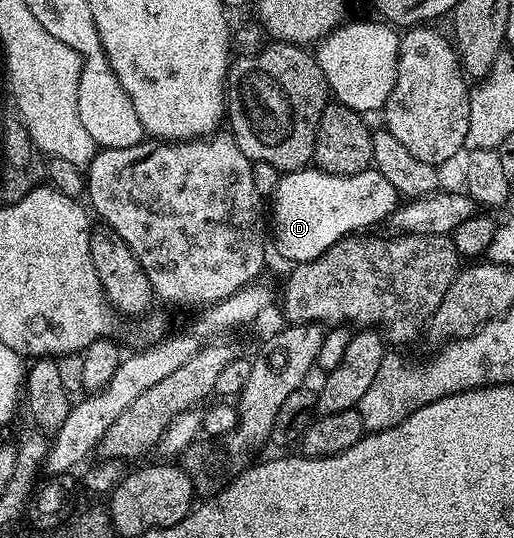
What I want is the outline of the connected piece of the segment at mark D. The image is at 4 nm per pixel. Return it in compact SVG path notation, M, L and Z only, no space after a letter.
M309 166L304 170L298 170L296 172L286 172L282 175L281 181L277 184L277 189L273 192L271 197L271 240L277 243L277 252L285 260L290 260L290 265L296 266L298 264L306 264L309 260L319 258L325 253L328 248L335 246L339 241L346 239L354 234L360 233L360 228L369 228L372 224L388 221L389 216L393 212L393 209L397 207L399 203L399 194L395 190L395 186L391 186L391 182L387 182L387 178L383 178L383 174L376 170L366 170L359 174L351 174L350 176L336 176L330 172L322 172L316 167Z

